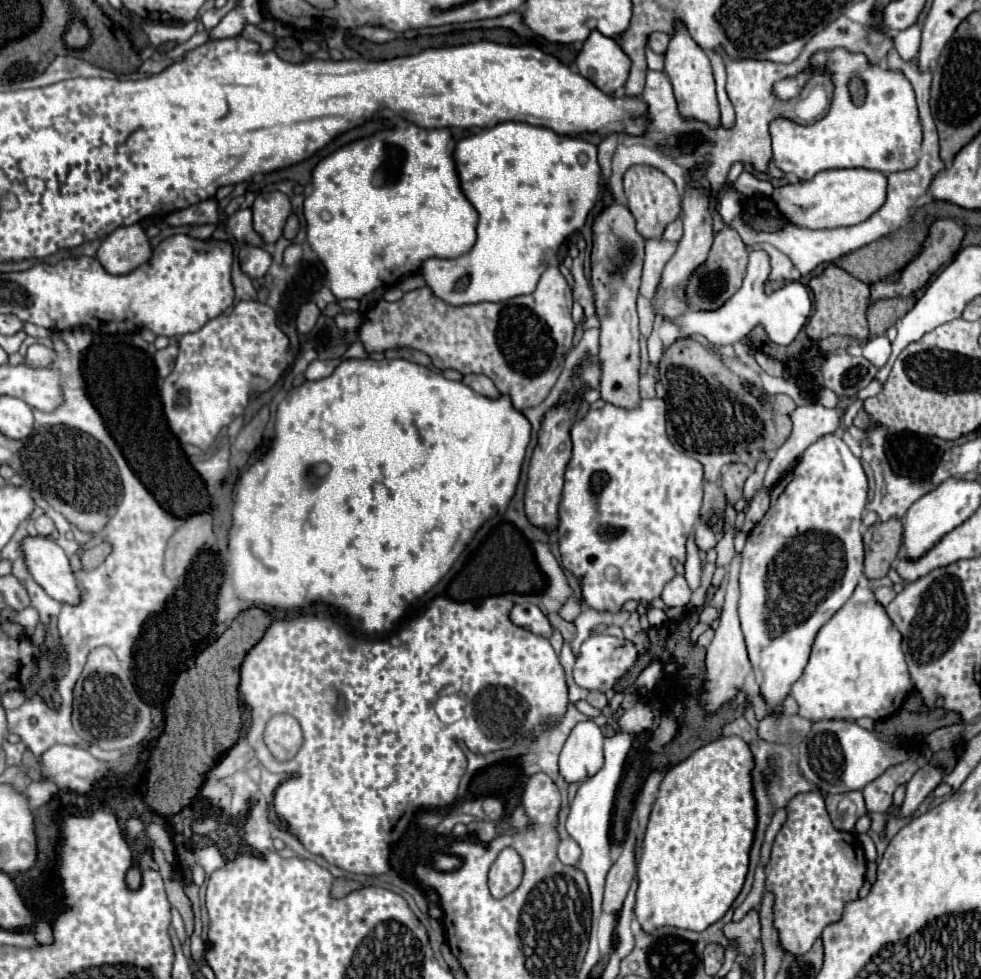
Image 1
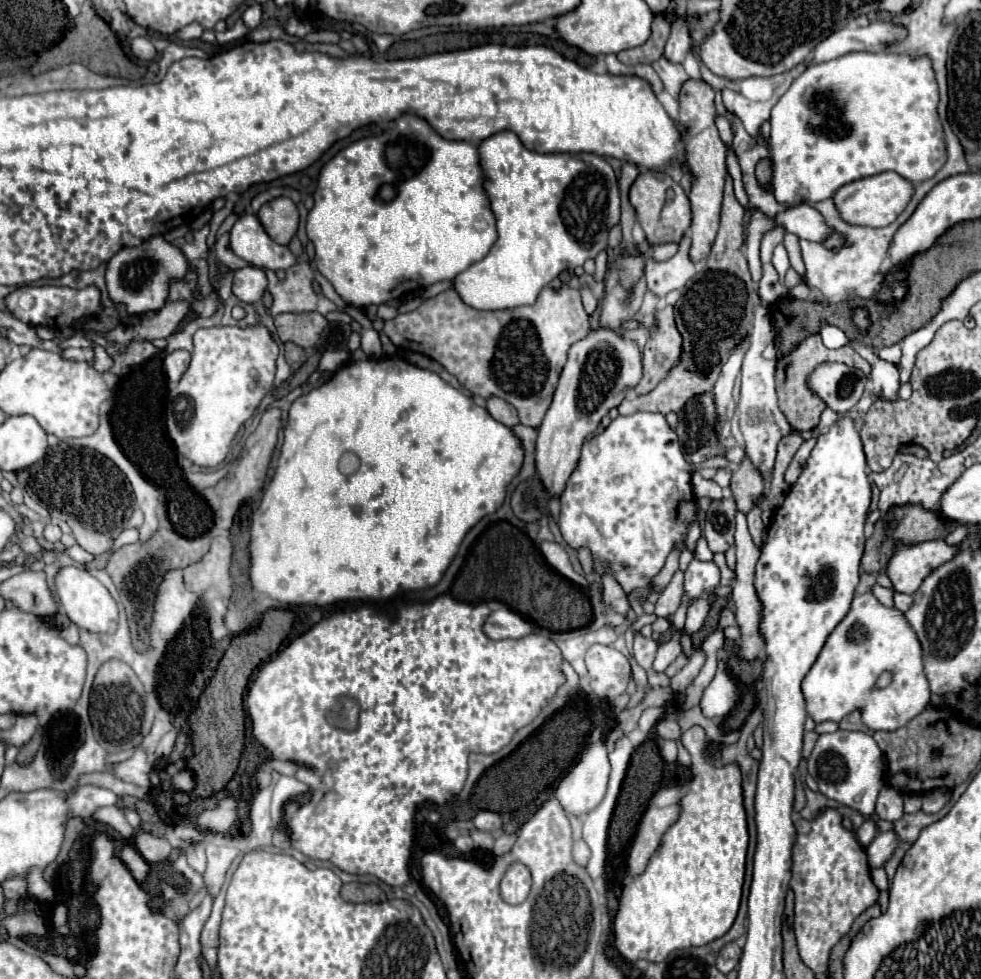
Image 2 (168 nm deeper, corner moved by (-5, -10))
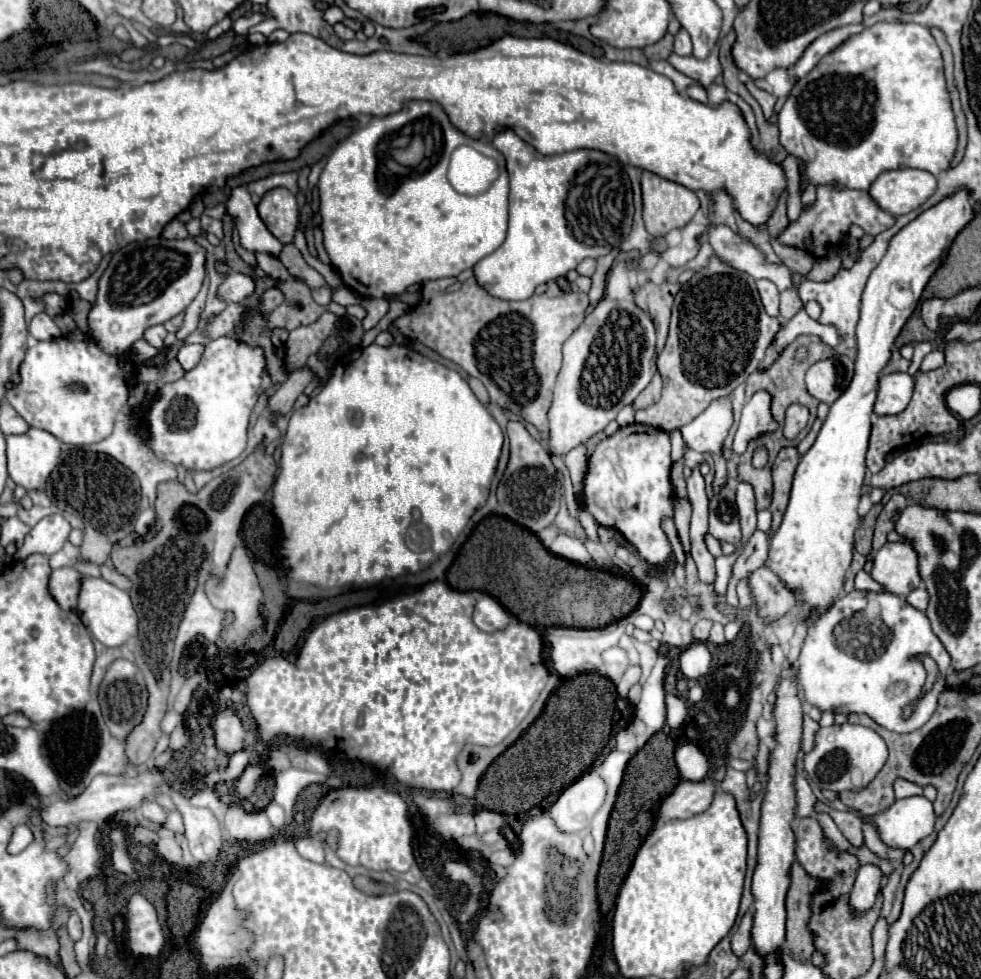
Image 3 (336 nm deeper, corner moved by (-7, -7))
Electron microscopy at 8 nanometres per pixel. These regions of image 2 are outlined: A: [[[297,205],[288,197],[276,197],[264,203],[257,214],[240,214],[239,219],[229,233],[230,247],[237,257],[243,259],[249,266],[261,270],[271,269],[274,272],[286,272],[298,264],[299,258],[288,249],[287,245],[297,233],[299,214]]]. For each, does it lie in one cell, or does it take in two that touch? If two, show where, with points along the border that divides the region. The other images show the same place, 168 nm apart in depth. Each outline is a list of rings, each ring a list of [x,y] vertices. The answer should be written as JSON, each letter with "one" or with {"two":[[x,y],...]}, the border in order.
{"A":{"two":[[257,214],[257,219],[265,232],[276,242],[286,246]]}}

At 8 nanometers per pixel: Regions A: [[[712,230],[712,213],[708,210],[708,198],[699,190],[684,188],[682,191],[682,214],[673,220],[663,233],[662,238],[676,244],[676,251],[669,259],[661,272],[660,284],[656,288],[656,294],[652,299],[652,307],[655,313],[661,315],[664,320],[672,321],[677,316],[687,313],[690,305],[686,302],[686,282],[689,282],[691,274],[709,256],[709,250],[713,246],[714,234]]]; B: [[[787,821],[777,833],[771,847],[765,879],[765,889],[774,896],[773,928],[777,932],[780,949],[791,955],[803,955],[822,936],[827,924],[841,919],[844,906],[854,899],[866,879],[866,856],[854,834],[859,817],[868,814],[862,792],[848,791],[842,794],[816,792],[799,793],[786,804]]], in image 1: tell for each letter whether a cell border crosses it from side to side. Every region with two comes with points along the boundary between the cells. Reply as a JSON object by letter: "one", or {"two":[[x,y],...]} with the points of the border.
{"A":{"two":[[681,215],[683,232],[677,243]]},"B":{"two":[[824,794],[823,802],[830,822],[839,830],[853,833]]}}

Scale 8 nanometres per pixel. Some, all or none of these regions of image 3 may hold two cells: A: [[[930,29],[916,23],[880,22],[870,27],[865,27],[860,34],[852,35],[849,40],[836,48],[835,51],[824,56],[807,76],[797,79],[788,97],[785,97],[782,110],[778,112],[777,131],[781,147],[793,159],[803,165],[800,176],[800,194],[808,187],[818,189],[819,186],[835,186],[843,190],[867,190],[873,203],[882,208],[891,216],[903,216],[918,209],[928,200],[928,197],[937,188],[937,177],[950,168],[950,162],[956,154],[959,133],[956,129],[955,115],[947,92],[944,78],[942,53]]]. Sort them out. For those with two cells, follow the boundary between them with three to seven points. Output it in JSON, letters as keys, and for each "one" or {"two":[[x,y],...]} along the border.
{"A":{"two":[[936,177],[929,171],[914,167],[886,169],[871,182],[868,189]]}}

